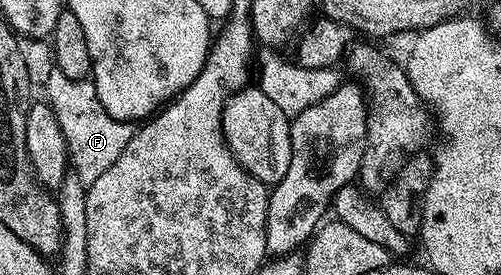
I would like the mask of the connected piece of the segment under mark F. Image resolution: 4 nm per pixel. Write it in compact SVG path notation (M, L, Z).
M50 69L45 84L46 99L55 112L58 124L65 134L69 162L73 172L92 184L121 156L134 132L128 121L114 119L101 104L95 84L90 80L73 79L59 69Z

